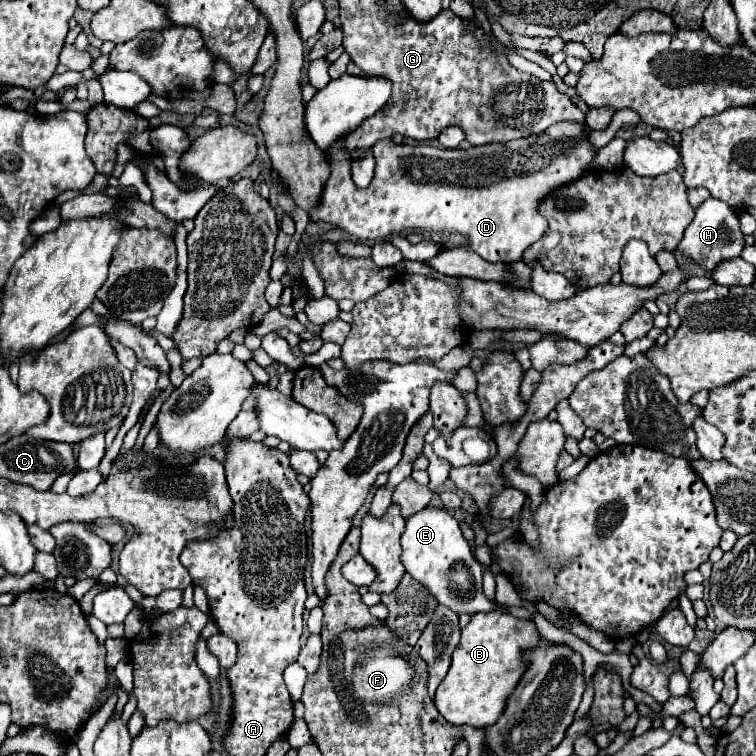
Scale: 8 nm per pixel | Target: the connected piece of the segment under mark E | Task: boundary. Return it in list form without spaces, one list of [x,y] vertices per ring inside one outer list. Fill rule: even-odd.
[[[425,507],[421,513],[415,513],[413,517],[407,517],[405,531],[401,535],[401,547],[403,547],[401,561],[407,569],[407,573],[411,573],[419,583],[423,583],[439,603],[447,605],[455,613],[465,611],[469,615],[479,613],[479,611],[491,611],[491,609],[497,607],[495,601],[489,601],[485,597],[483,587],[481,587],[481,579],[483,579],[485,569],[473,557],[473,549],[465,541],[461,529],[459,529],[459,521],[449,511],[437,509],[437,507]],[[457,561],[463,561],[469,567],[469,573],[473,577],[473,589],[469,591],[469,595],[459,595],[459,593],[451,591],[449,569]]]

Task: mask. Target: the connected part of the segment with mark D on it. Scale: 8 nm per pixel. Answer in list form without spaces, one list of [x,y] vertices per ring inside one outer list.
[[[565,121],[551,125],[545,133],[539,133],[537,137],[521,137],[507,143],[489,143],[469,149],[445,149],[381,139],[371,147],[371,153],[375,157],[373,181],[369,183],[369,187],[357,189],[351,179],[353,155],[343,147],[343,137],[325,151],[331,175],[321,193],[321,203],[309,209],[309,219],[313,223],[329,223],[359,241],[385,241],[391,235],[407,237],[409,233],[459,233],[467,239],[467,245],[485,261],[515,263],[523,257],[525,249],[541,239],[549,229],[549,223],[539,211],[541,201],[545,201],[545,197],[549,197],[555,189],[577,181],[585,171],[593,169],[597,149],[589,139],[589,127],[585,123]]]

